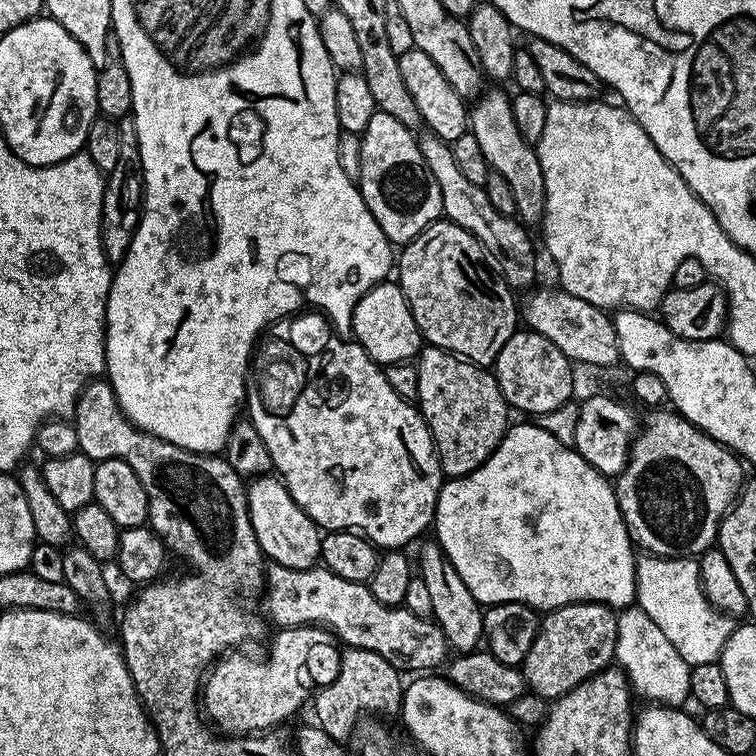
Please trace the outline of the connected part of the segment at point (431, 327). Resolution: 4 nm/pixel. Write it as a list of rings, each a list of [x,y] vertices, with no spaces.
[[[441,218],[434,221],[426,230],[419,232],[419,234],[417,234],[417,236],[408,244],[403,245],[401,252],[404,253],[402,253],[401,256],[399,253],[398,256],[398,268],[400,264],[400,277],[398,277],[398,283],[400,289],[406,294],[408,305],[414,314],[414,322],[418,322],[421,337],[423,337],[431,347],[443,348],[444,351],[463,356],[465,360],[470,360],[474,364],[479,364],[481,366],[495,365],[496,356],[502,350],[502,346],[506,346],[506,342],[510,342],[512,335],[518,331],[518,300],[515,300],[515,298],[512,297],[515,296],[513,289],[508,287],[508,284],[503,278],[496,274],[491,276],[491,274],[488,273],[488,268],[484,265],[486,253],[484,249],[481,248],[480,243],[478,243],[469,232],[462,230],[462,226],[458,226],[453,220]]]

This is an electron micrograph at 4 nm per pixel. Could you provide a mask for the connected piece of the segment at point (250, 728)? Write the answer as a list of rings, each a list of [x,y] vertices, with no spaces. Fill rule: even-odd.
[[[305,626],[281,628],[276,635],[280,636],[273,638],[265,656],[259,656],[256,652],[244,652],[248,650],[233,650],[219,657],[207,669],[206,679],[202,684],[202,712],[221,733],[230,736],[267,733],[275,729],[272,728],[275,724],[290,719],[303,706],[304,699],[309,695],[308,700],[313,695],[312,676],[320,686],[330,684],[338,678],[342,648],[331,631],[320,626]]]

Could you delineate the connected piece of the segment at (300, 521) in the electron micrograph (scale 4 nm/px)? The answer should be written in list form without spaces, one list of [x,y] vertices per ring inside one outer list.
[[[269,474],[253,479],[247,485],[248,513],[258,538],[258,546],[273,564],[281,564],[294,570],[311,568],[320,560],[321,529],[304,513],[302,506],[294,502],[284,481]]]

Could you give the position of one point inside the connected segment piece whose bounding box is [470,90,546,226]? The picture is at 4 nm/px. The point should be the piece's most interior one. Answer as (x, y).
(508, 154)

